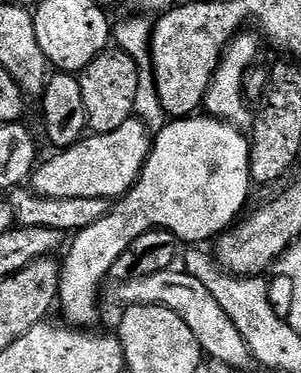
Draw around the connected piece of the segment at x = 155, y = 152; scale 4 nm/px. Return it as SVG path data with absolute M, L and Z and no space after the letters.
M190 116L187 118L174 118L166 121L160 130L156 131L155 137L152 139L149 155L141 169L141 176L137 179L136 184L129 189L126 194L121 195L112 203L111 209L107 216L103 216L103 220L95 220L95 224L91 224L91 228L83 228L72 235L71 241L68 243L67 249L64 251L65 258L61 262L61 293L59 295L59 310L65 313L64 321L74 328L93 328L97 322L97 289L104 284L112 275L115 260L119 260L119 256L123 256L123 252L127 252L127 248L134 240L139 240L139 236L143 236L143 232L151 232L152 230L166 230L174 234L177 239L185 244L205 244L205 241L216 239L225 233L242 217L245 205L249 202L249 186L251 187L251 179L249 177L249 148L250 139L245 138L240 129L231 122L224 122L221 118L212 116Z

